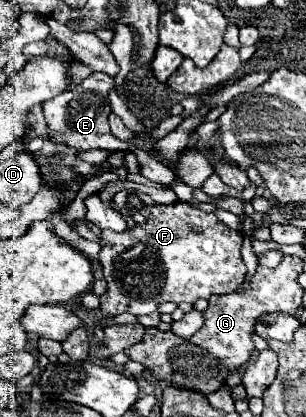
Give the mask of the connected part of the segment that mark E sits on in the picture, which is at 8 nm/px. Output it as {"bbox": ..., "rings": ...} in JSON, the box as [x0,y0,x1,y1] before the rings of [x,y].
{"bbox":[43,72,129,150],"rings":[[[93,72],[75,90],[61,92],[57,98],[47,100],[43,104],[43,116],[45,116],[47,128],[49,128],[49,138],[53,138],[57,144],[65,144],[75,150],[93,150],[93,148],[127,150],[129,144],[117,140],[111,134],[109,122],[107,122],[107,116],[111,114],[107,94],[113,86],[115,86],[115,82],[111,76],[107,76],[103,72]]]}

